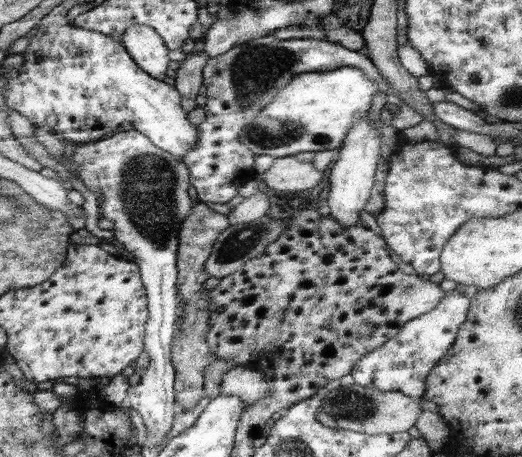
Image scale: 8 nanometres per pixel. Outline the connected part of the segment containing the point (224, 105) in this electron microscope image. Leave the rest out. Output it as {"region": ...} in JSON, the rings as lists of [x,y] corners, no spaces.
{"region":[[[265,35],[210,58],[202,70],[203,86],[207,90],[203,107],[206,118],[197,128],[197,146],[182,158],[189,168],[198,198],[204,203],[225,204],[237,196],[237,190],[247,180],[251,180],[256,155],[239,142],[239,134],[243,126],[249,126],[259,112],[275,101],[277,94],[289,81],[299,74],[325,72],[344,66],[359,67],[377,82],[381,92],[394,94],[369,56],[327,40],[278,40],[273,35]]]}

